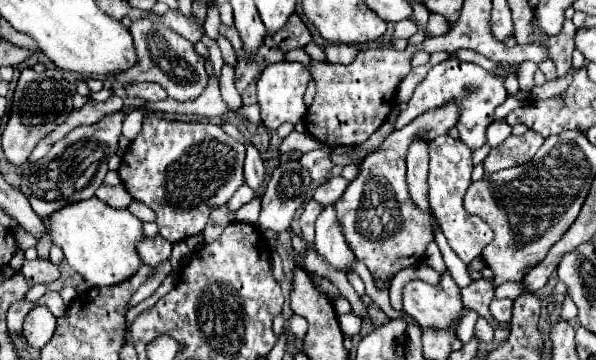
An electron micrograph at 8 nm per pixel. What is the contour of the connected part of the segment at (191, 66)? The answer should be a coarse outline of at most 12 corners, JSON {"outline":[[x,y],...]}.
{"outline":[[147,18],[129,32],[139,64],[113,76],[129,82],[157,82],[189,102],[207,86],[205,58],[189,40]]}

